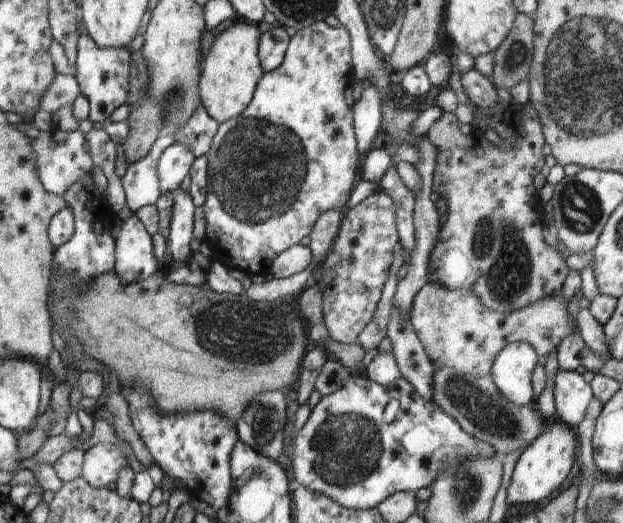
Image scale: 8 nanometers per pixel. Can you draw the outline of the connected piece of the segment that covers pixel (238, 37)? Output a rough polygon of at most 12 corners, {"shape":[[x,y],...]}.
{"shape":[[220,28],[198,95],[219,125],[243,112],[265,73],[259,29]]}

